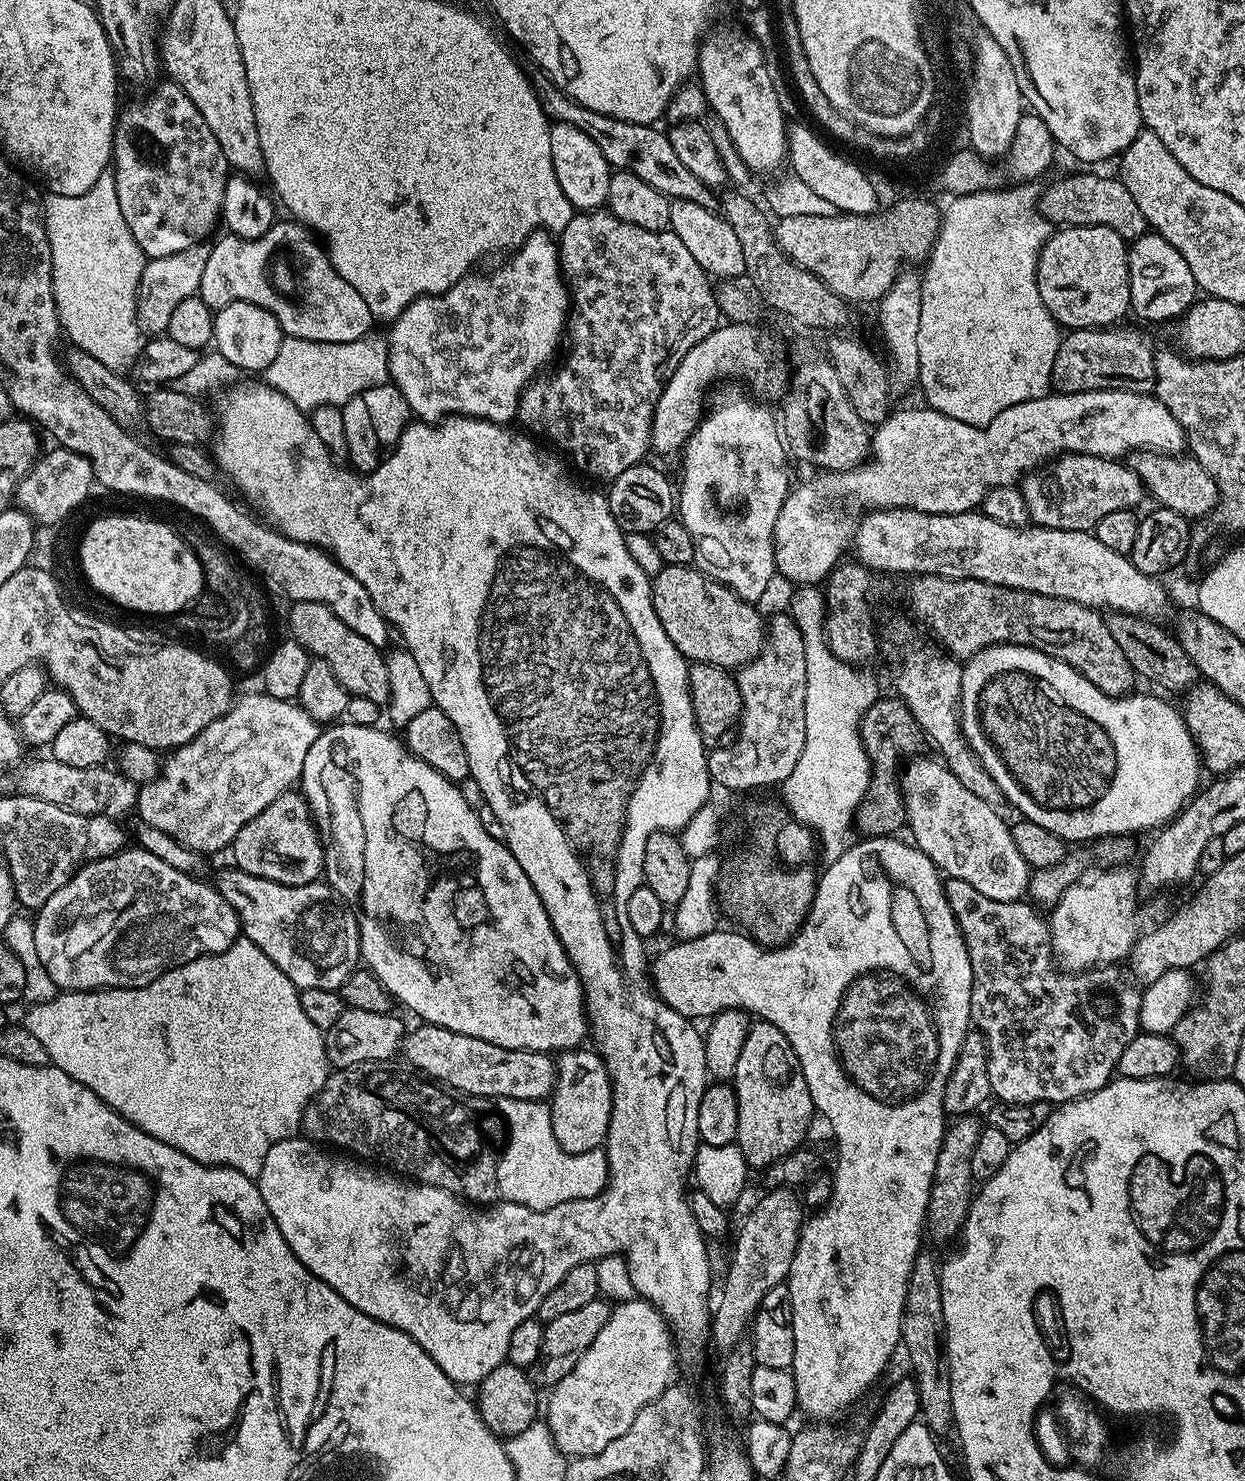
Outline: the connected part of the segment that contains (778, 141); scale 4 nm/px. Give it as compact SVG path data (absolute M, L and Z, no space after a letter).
M720 28L717 32L709 31L701 39L698 83L708 99L711 115L717 116L718 124L725 128L749 171L752 174L772 172L786 160L786 119L778 106L760 44L751 35L743 34Z

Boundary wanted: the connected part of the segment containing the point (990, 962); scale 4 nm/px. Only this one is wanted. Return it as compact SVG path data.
M949 879L944 885L944 893L950 902L950 910L954 910L954 918L960 927L962 938L966 942L966 950L970 954L972 967L972 993L970 994L971 1027L981 1032L988 1041L988 1069L990 1070L990 1086L992 1096L1001 1104L1033 1104L1046 1102L1053 1106L1068 1104L1091 1092L1102 1090L1108 1081L1113 1079L1118 1058L1122 1058L1122 1050L1130 1046L1130 1042L1141 1031L1140 1027L1140 994L1141 989L1130 979L1129 973L1120 966L1097 966L1086 972L1069 972L1061 970L1052 954L1052 929L1039 907L1025 902L1023 899L1010 902L998 902L994 898L986 898L986 894L974 890L974 886L961 880Z

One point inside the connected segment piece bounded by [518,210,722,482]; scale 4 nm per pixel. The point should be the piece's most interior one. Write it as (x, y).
(639, 303)

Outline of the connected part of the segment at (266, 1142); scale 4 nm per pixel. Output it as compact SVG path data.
M241 938L233 942L226 951L218 953L217 956L203 956L194 962L178 966L174 970L162 974L144 988L102 988L99 992L61 991L50 1002L31 1005L27 1009L29 1012L25 1014L24 1020L22 1020L22 1026L26 1030L30 1030L30 1034L34 1034L34 1038L38 1038L38 1042L42 1042L42 1046L46 1046L46 1054L51 1067L60 1068L66 1074L70 1074L70 1078L74 1078L74 1082L82 1082L82 1086L86 1086L86 1090L94 1090L94 1094L98 1094L98 1098L102 1098L102 1102L106 1102L106 1106L110 1106L118 1115L126 1118L126 1122L138 1126L146 1134L158 1138L158 1142L166 1142L166 1146L174 1146L174 1150L182 1150L182 1154L194 1158L194 1162L213 1164L216 1168L233 1168L242 1174L255 1178L260 1175L262 1162L266 1162L266 1154L270 1154L270 1146L274 1146L283 1140L293 1139L301 1131L304 1123L304 1112L308 1108L308 1104L320 1093L322 1086L328 1081L330 1065L326 1054L326 1046L324 1045L324 1033L318 1030L318 1026L314 1026L314 1022L310 1022L310 1018L306 1018L306 1013L302 1010L300 993L301 989L296 988L294 982L290 982L290 978L286 978L286 974L282 974L282 970L278 970L278 966L274 966L274 962L270 962L270 958L266 958L266 954L261 948L254 946L254 942Z

